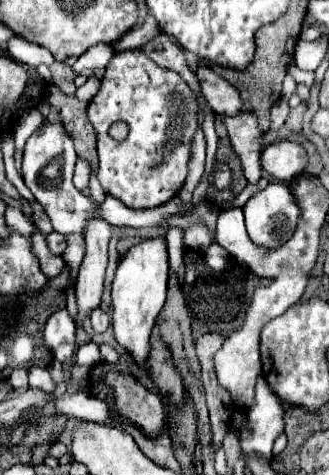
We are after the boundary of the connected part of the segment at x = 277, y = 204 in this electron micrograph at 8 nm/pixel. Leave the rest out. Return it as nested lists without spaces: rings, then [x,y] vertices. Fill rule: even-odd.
[[[270,183],[266,189],[252,195],[242,209],[244,209],[246,229],[248,229],[252,243],[256,243],[264,249],[282,247],[290,239],[290,235],[294,235],[296,221],[300,215],[298,205],[294,203],[294,197],[290,195],[290,187],[286,183]]]

